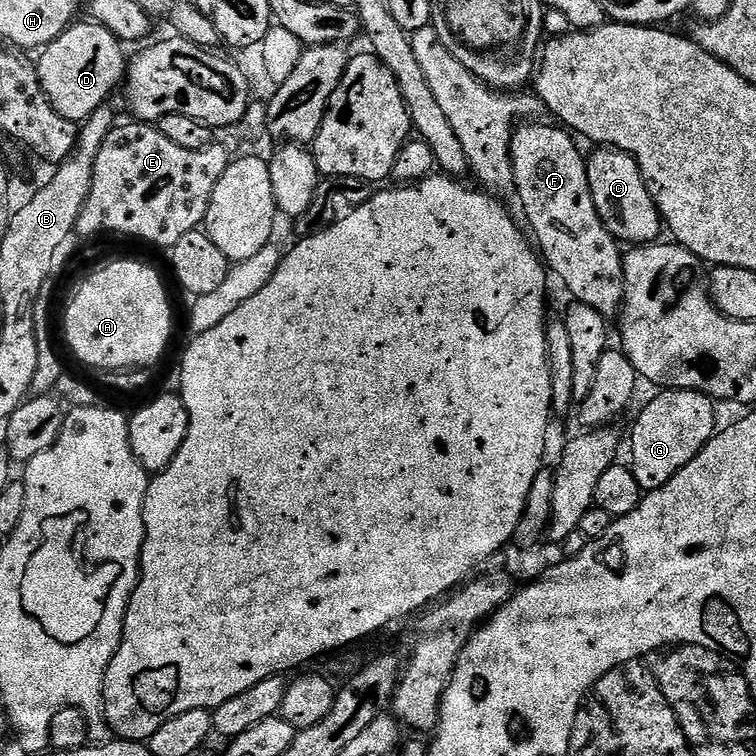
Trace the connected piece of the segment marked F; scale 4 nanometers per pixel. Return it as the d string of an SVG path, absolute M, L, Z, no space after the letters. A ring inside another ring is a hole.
M544 122L521 123L512 134L512 173L516 182L514 196L520 199L520 208L528 219L527 231L543 263L555 279L557 276L564 283L565 290L572 295L571 299L575 303L594 306L594 310L598 310L598 314L605 318L615 317L624 307L624 258L621 245L612 237L610 230L606 230L594 206L586 156L580 153L576 145L577 137L563 126L540 123Z

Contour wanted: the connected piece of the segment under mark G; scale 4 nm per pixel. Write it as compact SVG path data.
M664 390L656 395L660 396L654 397L632 424L630 467L634 478L638 478L638 486L645 493L666 486L666 482L691 462L718 431L717 405L709 397L700 392L679 390Z

